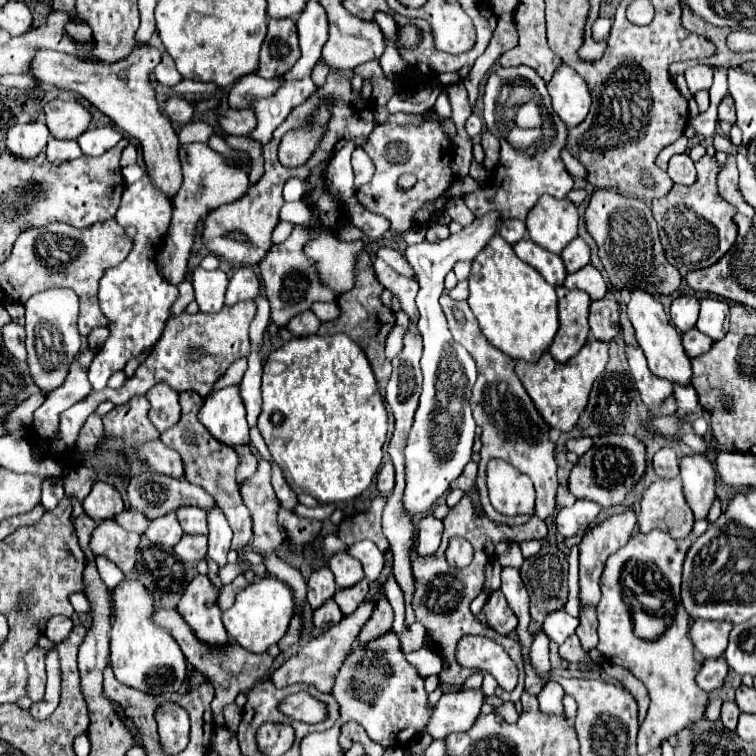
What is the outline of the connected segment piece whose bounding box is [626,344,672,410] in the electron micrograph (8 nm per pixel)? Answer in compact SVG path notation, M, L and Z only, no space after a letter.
M626 344L626 360L630 366L630 376L642 396L642 402L654 410L656 406L662 404L666 396L672 394L672 384L666 382L664 378L658 378L650 374L650 368L646 366L646 356L642 354L640 346L630 346Z

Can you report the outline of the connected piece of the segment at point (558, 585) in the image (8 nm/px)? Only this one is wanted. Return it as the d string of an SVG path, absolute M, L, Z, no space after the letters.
M544 542L536 556L524 560L524 564L520 566L520 574L522 574L524 586L530 594L530 614L534 614L534 616L530 616L532 622L542 624L550 612L554 612L566 604L566 598L568 598L568 582L566 582L568 560L566 560L566 554L556 544Z

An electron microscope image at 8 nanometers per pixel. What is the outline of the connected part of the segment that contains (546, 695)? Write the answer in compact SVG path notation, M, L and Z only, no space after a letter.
M550 682L542 688L542 692L538 694L538 704L540 704L540 712L544 714L561 714L564 718L563 708L564 690L560 684Z

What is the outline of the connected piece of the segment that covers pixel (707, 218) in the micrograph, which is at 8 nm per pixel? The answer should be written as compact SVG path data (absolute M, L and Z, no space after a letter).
M702 156L698 162L698 178L692 186L674 186L664 198L652 200L652 214L658 224L664 254L680 272L708 268L718 262L736 240L736 224L732 216L736 210L718 196L716 174L718 164L712 156Z

